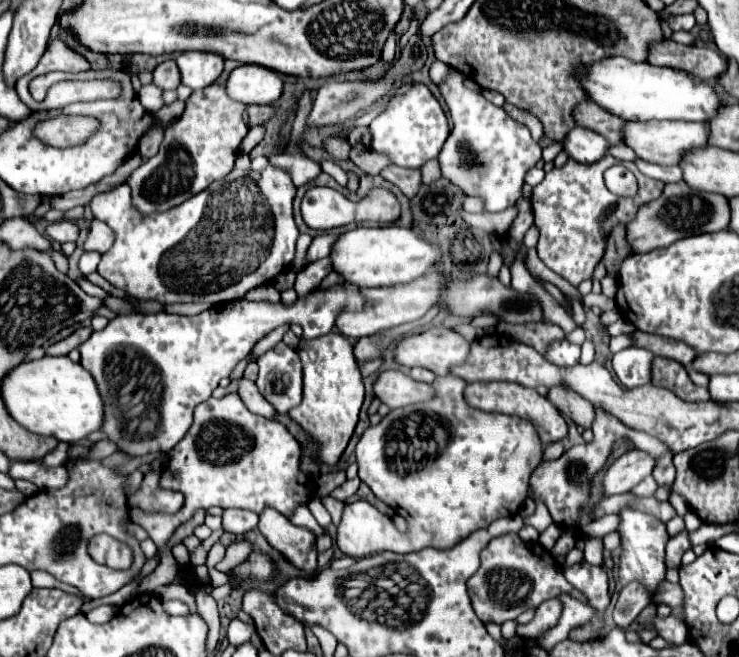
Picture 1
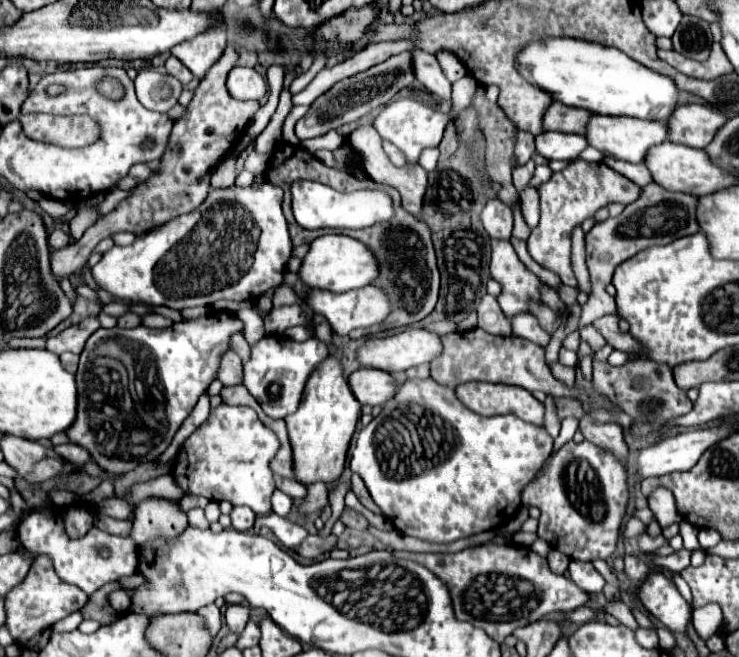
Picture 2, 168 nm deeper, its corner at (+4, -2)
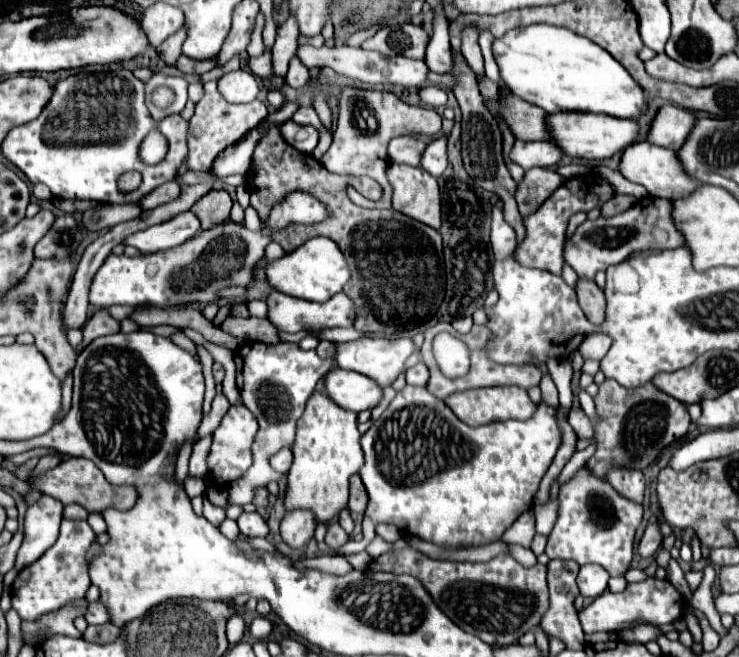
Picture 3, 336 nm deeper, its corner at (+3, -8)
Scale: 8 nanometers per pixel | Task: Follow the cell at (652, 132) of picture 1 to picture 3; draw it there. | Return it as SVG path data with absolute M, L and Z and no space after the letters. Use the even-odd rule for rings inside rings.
M558 112L548 116L548 128L552 140L562 148L562 152L570 158L580 160L606 160L616 154L622 154L624 148L634 144L638 138L638 122L622 120L604 114L588 114L588 112Z

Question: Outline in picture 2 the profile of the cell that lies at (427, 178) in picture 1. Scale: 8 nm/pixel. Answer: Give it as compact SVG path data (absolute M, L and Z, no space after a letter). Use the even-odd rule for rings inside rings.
M427 148L427 150L423 150L423 154L419 156L419 164L421 164L427 172L431 172L431 170L437 166L437 158L439 158L439 148Z

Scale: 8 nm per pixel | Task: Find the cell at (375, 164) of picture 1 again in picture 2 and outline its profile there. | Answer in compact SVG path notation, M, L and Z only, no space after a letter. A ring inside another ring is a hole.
M383 142L383 150L387 152L387 156L391 158L391 162L395 164L395 166L405 166L407 164L407 160L405 160L405 156L403 156L403 152L399 150L399 148L395 148L391 142Z

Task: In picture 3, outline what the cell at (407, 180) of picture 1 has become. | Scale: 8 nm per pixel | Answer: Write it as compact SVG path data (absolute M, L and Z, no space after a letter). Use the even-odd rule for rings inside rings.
M390 164L388 182L394 190L392 208L420 220L432 228L440 228L440 190L434 176L422 168L406 164Z

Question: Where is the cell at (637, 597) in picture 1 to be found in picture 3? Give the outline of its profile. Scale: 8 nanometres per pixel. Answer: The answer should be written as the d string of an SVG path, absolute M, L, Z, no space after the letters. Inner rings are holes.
M650 524L650 526L646 526L646 530L638 542L638 554L642 558L650 558L658 552L660 544L662 544L662 536L658 532L658 524Z

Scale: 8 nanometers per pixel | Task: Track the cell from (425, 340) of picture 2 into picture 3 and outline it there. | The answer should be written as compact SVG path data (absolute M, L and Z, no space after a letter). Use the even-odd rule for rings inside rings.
M360 338L346 344L336 344L336 362L342 370L356 370L382 386L390 386L404 370L406 360L416 352L410 338Z

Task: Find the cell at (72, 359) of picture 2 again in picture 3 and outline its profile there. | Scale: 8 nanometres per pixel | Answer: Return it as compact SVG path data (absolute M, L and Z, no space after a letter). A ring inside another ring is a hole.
M70 373L62 383L62 412L58 416L58 422L60 422L68 413L71 408L72 402L72 386L73 386L73 375Z

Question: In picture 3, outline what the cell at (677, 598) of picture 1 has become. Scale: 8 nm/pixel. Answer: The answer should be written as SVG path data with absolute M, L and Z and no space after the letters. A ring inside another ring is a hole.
M646 578L642 582L628 584L626 590L620 594L604 592L602 596L594 598L592 604L580 612L580 624L584 624L586 634L590 634L590 632L616 632L624 624L634 622L638 618L646 620L648 624L662 626L662 624L670 624L682 616L682 606L678 604L678 600L682 600L682 596L674 590L674 586L668 580Z

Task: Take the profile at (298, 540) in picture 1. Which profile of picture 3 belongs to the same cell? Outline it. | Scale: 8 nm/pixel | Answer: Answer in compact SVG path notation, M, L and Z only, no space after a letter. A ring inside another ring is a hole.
M332 524L330 530L328 530L328 536L326 536L326 546L330 550L338 550L340 546L344 546L348 540L348 534L340 528L340 524Z

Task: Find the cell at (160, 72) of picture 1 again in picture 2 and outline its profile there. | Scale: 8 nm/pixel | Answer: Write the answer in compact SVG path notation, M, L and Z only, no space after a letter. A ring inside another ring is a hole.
M169 56L169 58L167 58L167 62L165 62L165 70L167 70L167 74L179 78L183 84L189 84L189 80L193 80L193 74L189 76L189 70L187 70L175 56Z

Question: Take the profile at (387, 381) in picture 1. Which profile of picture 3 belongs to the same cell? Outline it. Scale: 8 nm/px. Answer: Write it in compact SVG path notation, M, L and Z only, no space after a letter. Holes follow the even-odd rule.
M342 368L326 374L326 394L338 406L356 414L362 410L372 410L382 400L382 388L372 378Z

